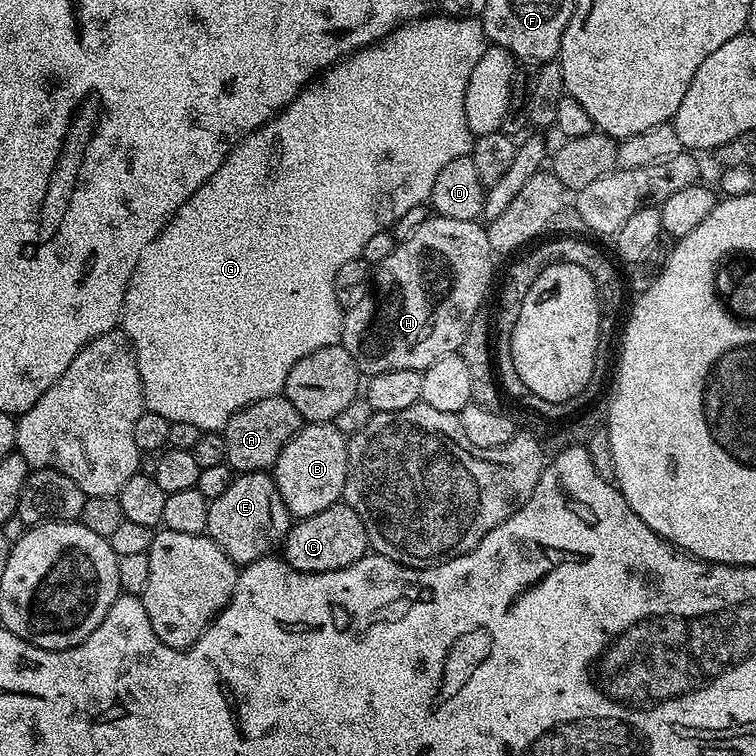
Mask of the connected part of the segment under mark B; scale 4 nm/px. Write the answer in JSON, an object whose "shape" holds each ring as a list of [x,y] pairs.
{"shape":[[[305,423],[299,432],[295,432],[282,446],[282,454],[278,454],[276,463],[270,469],[272,481],[278,486],[278,494],[282,494],[282,502],[286,502],[289,516],[296,520],[310,518],[310,514],[318,514],[318,510],[326,510],[326,506],[341,503],[348,477],[348,437],[341,434],[335,423]]]}

